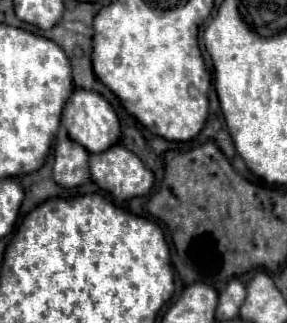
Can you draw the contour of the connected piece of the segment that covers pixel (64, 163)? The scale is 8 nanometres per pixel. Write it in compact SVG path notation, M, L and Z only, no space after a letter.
M62 139L56 143L54 151L54 181L62 187L78 187L90 179L90 165L88 165L88 151L72 141Z

